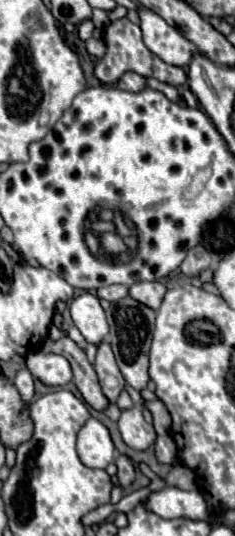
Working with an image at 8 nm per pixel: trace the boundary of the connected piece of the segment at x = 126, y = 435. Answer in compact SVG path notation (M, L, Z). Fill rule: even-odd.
M139 406L123 410L117 424L119 424L119 432L125 444L135 450L145 450L155 442L155 430L151 424L145 422Z

